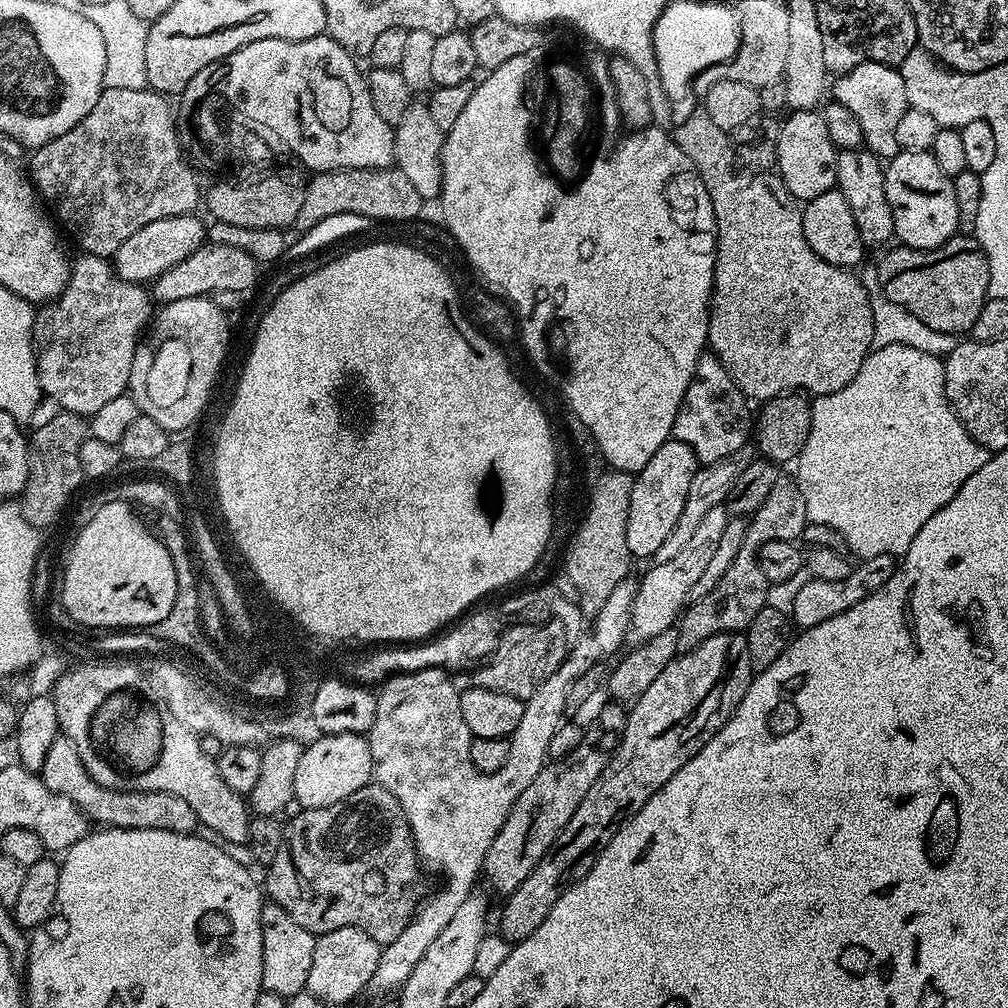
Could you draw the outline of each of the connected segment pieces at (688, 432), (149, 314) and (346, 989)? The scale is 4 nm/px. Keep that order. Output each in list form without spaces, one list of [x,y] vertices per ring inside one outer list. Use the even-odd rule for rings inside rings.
[[[714,354],[702,355],[698,358],[690,386],[686,386],[682,406],[674,418],[672,436],[686,442],[701,465],[717,464],[749,443],[754,416],[748,413],[748,404],[749,397],[734,382],[724,363]]]
[[[80,254],[77,260],[73,259],[68,274],[68,284],[64,287],[64,291],[61,292],[55,300],[45,303],[43,307],[41,307],[44,309],[42,309],[41,312],[39,309],[34,316],[32,342],[36,350],[36,369],[38,370],[38,378],[40,379],[41,393],[43,393],[44,396],[54,398],[54,402],[58,402],[58,406],[61,410],[73,412],[85,418],[91,418],[99,408],[106,406],[106,402],[125,395],[125,393],[129,391],[130,370],[134,362],[136,346],[141,343],[142,333],[149,327],[150,321],[154,316],[154,307],[152,308],[152,304],[154,305],[154,300],[150,295],[149,289],[145,287],[144,284],[136,284],[133,280],[121,280],[120,277],[116,275],[113,265],[109,263],[105,257]]]
[[[339,928],[316,936],[314,962],[310,962],[307,991],[313,992],[325,1005],[344,1004],[367,989],[374,970],[378,970],[381,945],[357,928]]]

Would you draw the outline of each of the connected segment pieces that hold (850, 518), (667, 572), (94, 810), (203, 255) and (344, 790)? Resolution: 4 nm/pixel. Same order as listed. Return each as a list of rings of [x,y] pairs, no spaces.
[[[895,344],[894,346],[873,348],[862,362],[858,374],[854,374],[854,378],[850,378],[850,382],[846,386],[842,386],[842,390],[834,390],[834,394],[815,397],[811,401],[811,405],[810,434],[806,438],[804,449],[795,461],[794,479],[802,490],[802,498],[806,498],[806,514],[809,521],[838,530],[838,534],[842,534],[844,539],[845,549],[860,560],[869,560],[879,556],[903,557],[910,542],[914,542],[914,534],[918,534],[918,530],[922,530],[922,526],[926,526],[928,519],[938,510],[942,510],[942,506],[946,506],[952,501],[954,494],[958,494],[962,482],[966,482],[966,478],[970,478],[970,474],[974,474],[974,470],[981,468],[990,455],[988,449],[982,447],[964,429],[964,423],[956,417],[956,412],[946,398],[943,359],[934,354],[926,354],[926,350],[914,350],[914,346]]]
[[[724,504],[714,506],[702,517],[702,523],[694,529],[690,542],[682,546],[682,551],[670,558],[665,564],[653,563],[652,569],[640,578],[632,607],[632,625],[628,628],[628,640],[633,645],[643,644],[645,640],[654,638],[667,628],[673,627],[679,621],[686,605],[689,603],[688,595],[694,590],[694,582],[706,570],[710,558],[714,558],[714,549],[726,531],[730,513]]]
[[[61,734],[50,746],[42,769],[42,779],[52,792],[62,794],[74,802],[74,806],[97,825],[110,828],[141,828],[142,830],[170,830],[174,834],[192,834],[197,831],[198,821],[194,810],[182,798],[165,792],[115,792],[113,788],[103,788],[81,762],[74,742]]]
[[[205,242],[194,250],[194,254],[182,258],[178,266],[170,266],[170,270],[156,277],[150,292],[161,305],[174,302],[178,298],[211,297],[212,293],[222,290],[243,294],[255,286],[256,271],[258,271],[256,259],[246,254],[246,250],[238,250],[238,246],[218,246]]]
[[[364,734],[321,735],[312,745],[304,748],[302,758],[298,758],[298,770],[294,774],[294,800],[301,809],[325,808],[350,798],[354,790],[373,779],[372,755],[368,737]]]

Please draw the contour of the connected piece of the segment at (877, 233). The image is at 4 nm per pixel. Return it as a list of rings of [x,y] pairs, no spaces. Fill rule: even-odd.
[[[846,148],[836,154],[836,183],[839,192],[850,202],[850,210],[854,214],[854,222],[858,226],[858,234],[862,238],[865,249],[883,249],[893,243],[896,231],[894,218],[890,210],[890,202],[886,202],[886,182],[884,181],[885,165],[881,157],[875,156],[864,148]]]

